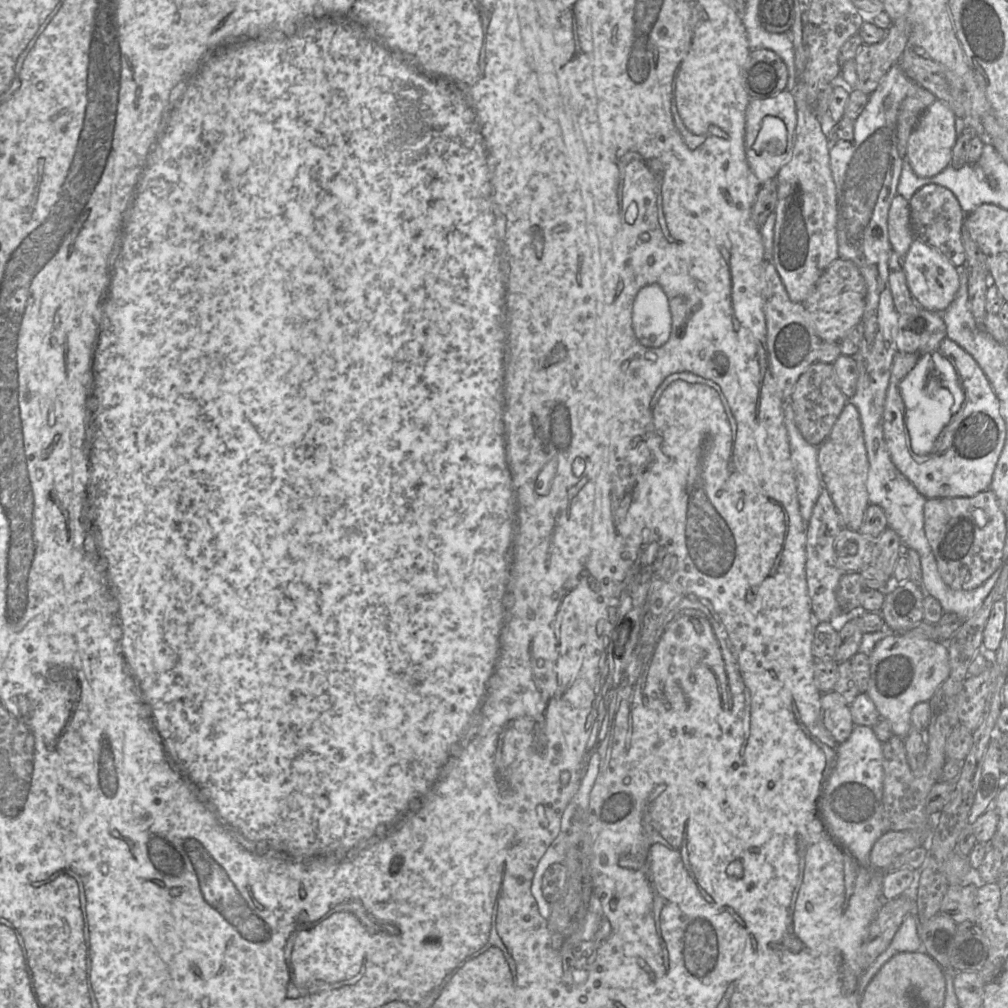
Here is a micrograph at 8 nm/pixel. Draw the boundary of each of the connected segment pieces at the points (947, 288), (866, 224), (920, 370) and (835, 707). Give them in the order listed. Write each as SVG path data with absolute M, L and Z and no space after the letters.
M916 238L904 256L904 267L907 286L915 302L926 310L943 313L958 291L958 268L938 250Z
M898 64L893 65L873 93L870 94L867 105L854 121L854 135L851 141L839 141L830 145L830 167L837 191L837 241L839 258L852 261L859 269L865 284L866 298L862 319L858 326L861 330L861 342L858 351L852 356L858 368L858 380L855 394L848 398L860 416L867 458L869 462L866 488L871 505L880 506L887 519L887 528L894 530L900 537L904 549L915 550L920 557L922 568L921 587L926 595L937 599L944 613L955 613L966 621L973 617L995 586L1002 565L982 585L972 590L954 590L945 584L938 571L937 562L924 531L924 505L926 498L915 486L896 468L888 452L884 434L882 415L886 392L891 376L894 356L898 352L896 333L898 316L889 286L888 262L893 252L888 235L888 213L893 198L898 194L897 187L905 157L898 152L897 117L901 103L908 95L913 95L918 88L923 88L909 79Z
M931 353L920 355L914 368L900 381L899 392L904 405L905 426L910 446L915 454L931 453L943 427L950 421L954 398L944 386L941 372L933 361Z
M833 691L823 693L820 703L825 728L838 744L843 743L849 738L855 726L849 705L841 695Z

